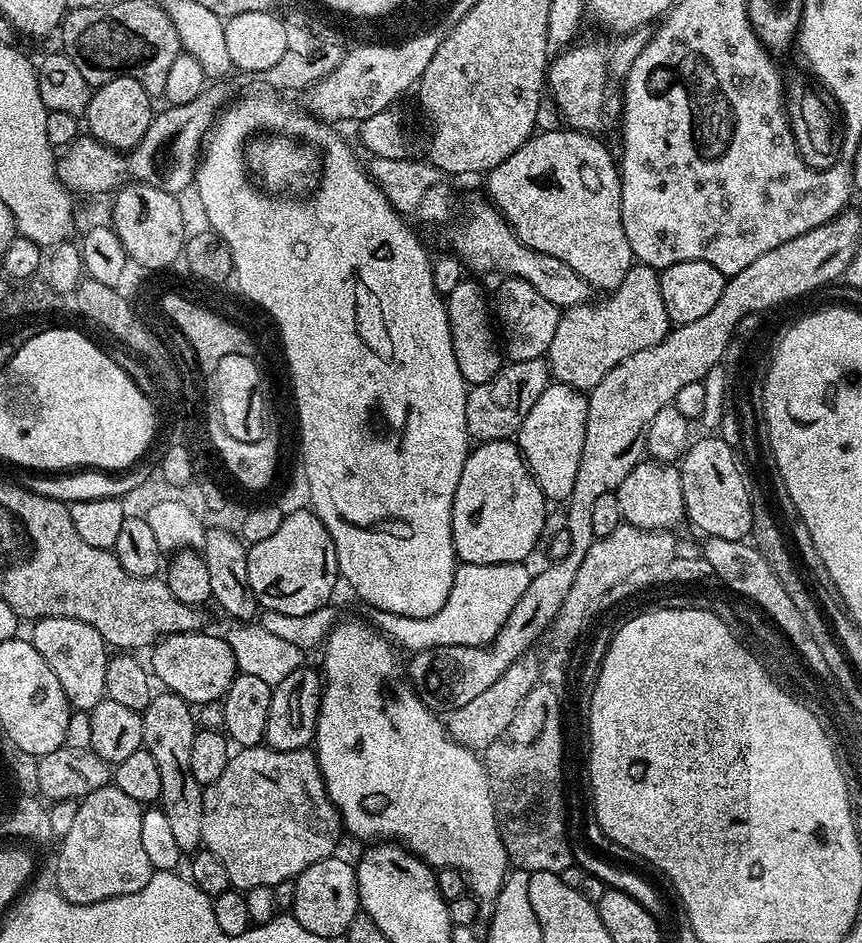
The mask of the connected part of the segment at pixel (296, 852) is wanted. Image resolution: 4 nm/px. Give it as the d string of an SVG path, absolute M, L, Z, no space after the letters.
M299 748L298 750L286 750L282 754L282 780L278 780L280 774L276 774L276 778L268 780L270 784L258 784L264 788L262 792L262 800L264 804L256 804L256 808L252 808L252 812L258 816L258 814L268 814L268 824L232 824L232 812L230 812L230 802L222 802L222 792L214 792L207 787L203 789L204 801L202 802L202 838L204 839L203 847L207 851L212 852L220 859L223 864L226 866L226 874L228 875L229 885L236 890L247 890L250 888L257 888L258 886L266 886L267 888L275 889L276 885L286 882L287 880L295 880L296 877L302 874L302 870L306 870L306 866L314 866L314 862L322 862L326 857L333 855L337 851L336 848L340 844L340 836L342 837L342 825L340 823L340 813L336 811L334 805L332 805L332 799L328 796L328 791L324 785L324 779L320 773L320 767L316 761L315 751L309 750L308 748Z

